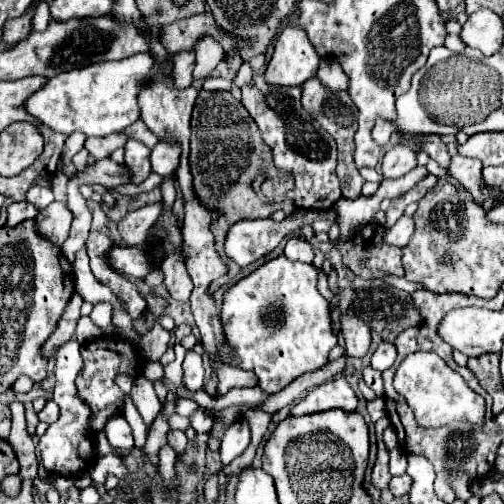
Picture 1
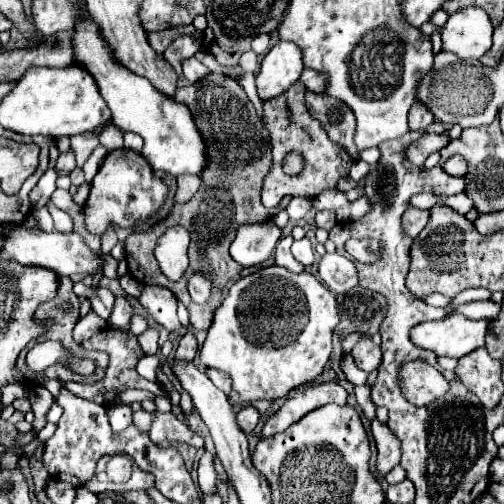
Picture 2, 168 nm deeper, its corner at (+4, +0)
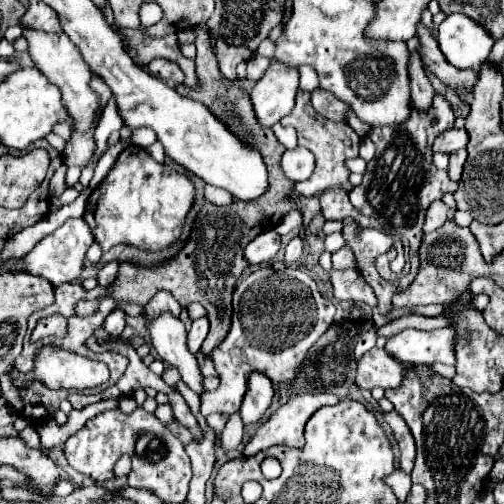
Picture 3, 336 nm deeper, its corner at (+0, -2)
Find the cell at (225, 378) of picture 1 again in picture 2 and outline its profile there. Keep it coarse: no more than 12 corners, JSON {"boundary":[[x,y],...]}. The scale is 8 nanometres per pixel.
{"boundary":[[206,368],[208,376],[220,390],[230,390],[228,374]]}

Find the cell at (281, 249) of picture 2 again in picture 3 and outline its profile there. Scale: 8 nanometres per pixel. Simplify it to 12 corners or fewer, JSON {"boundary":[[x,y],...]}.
{"boundary":[[296,236],[286,246],[284,262],[302,256],[302,240]]}

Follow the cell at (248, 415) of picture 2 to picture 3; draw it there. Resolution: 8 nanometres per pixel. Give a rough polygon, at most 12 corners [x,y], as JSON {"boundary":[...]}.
{"boundary":[[254,372],[240,416],[244,426],[262,420],[274,396],[272,382]]}

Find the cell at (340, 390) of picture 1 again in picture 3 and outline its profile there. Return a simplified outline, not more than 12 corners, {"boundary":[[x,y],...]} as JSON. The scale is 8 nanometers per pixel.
{"boundary":[[292,396],[250,438],[244,456],[274,444],[304,446],[304,424],[340,398]]}

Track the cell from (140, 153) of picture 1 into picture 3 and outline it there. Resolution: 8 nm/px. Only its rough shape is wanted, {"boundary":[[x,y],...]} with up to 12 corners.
{"boundary":[[148,128],[134,130],[132,144],[148,148],[156,134]]}

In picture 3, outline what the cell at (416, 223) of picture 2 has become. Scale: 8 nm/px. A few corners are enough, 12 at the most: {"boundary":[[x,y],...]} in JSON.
{"boundary":[[442,200],[432,202],[426,210],[424,232],[434,232],[448,218]]}

